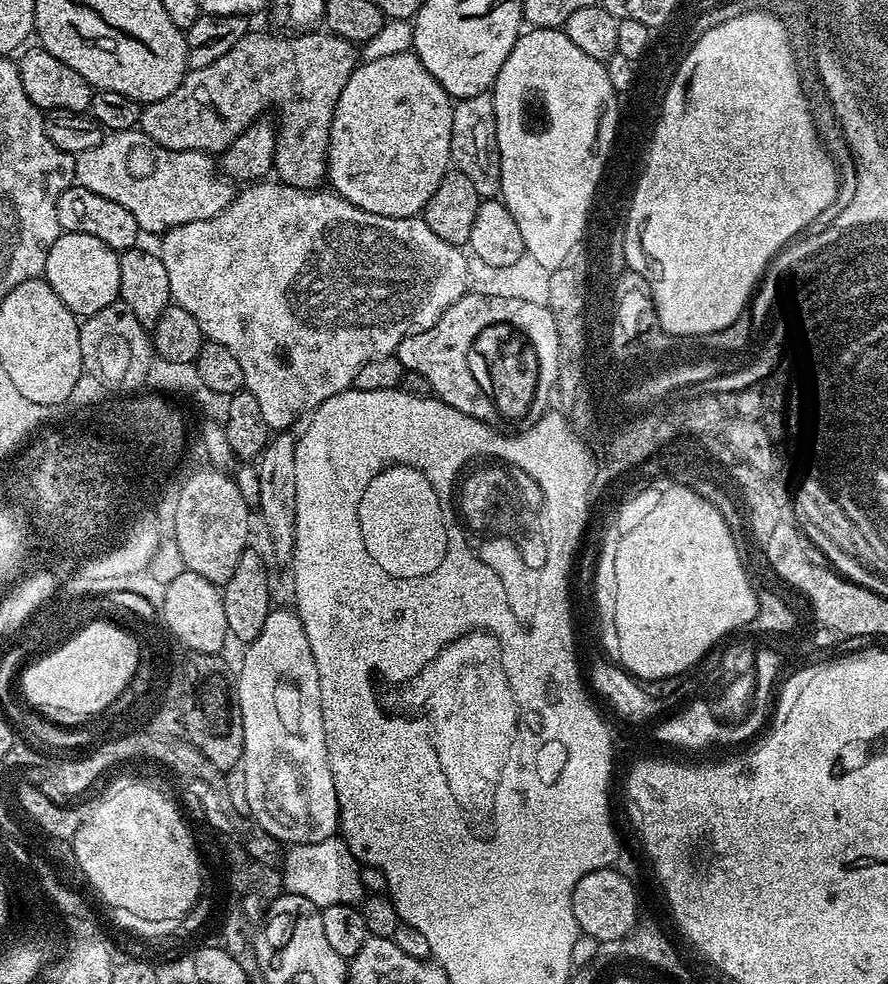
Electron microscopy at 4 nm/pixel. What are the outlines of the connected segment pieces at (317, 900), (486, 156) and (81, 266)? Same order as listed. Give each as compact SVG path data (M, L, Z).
M343 838L293 844L282 861L282 888L285 893L314 902L314 906L321 910L339 904L359 905L366 895L360 871L360 861L354 858Z
M491 95L471 96L465 100L456 100L452 109L452 147L451 163L455 171L466 174L474 190L482 198L496 198L500 194L500 155L496 137L496 119L494 102Z
M61 231L54 246L50 246L50 254L46 254L42 279L54 290L54 294L58 294L58 298L62 298L62 302L66 302L71 312L83 318L98 314L98 310L120 299L119 265L120 253L106 246L106 242L98 242L94 234Z

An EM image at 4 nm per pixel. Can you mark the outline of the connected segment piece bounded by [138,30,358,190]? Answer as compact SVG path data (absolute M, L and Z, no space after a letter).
M256 30L249 31L247 36L240 39L238 46L234 46L234 50L230 50L230 54L222 54L222 58L218 58L218 62L210 62L210 66L193 68L185 72L184 81L180 83L178 90L174 90L174 94L166 94L166 98L147 105L140 113L139 131L147 134L155 144L160 144L162 147L169 148L170 150L223 154L236 141L238 134L242 134L257 118L263 117L267 113L264 112L267 108L280 108L278 143L276 145L276 162L274 165L275 175L280 175L277 177L279 183L282 184L289 184L295 188L303 188L305 190L319 189L325 183L328 175L328 143L330 142L330 126L334 118L334 110L338 106L338 98L342 94L342 90L346 86L350 74L356 69L358 48L351 40L343 40L342 37L334 36L327 30L318 31L320 30L304 30L299 34L292 34L296 36L267 36L264 32L256 32Z

